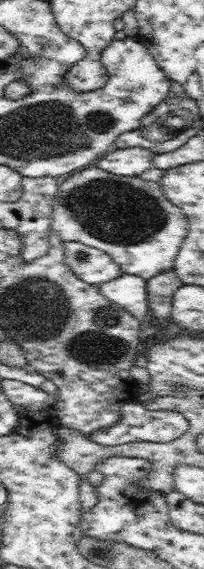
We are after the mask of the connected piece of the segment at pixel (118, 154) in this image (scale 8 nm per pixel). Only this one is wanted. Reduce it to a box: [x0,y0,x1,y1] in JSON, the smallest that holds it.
[95,147,154,177]

